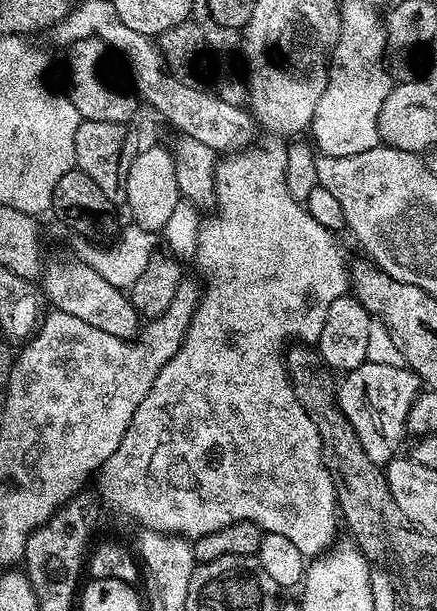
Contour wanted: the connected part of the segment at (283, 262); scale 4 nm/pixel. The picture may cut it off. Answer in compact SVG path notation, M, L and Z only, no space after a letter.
M236 150L231 154L225 155L216 166L216 199L214 209L216 208L216 216L212 216L203 221L198 230L197 248L194 255L196 268L200 272L204 272L202 295L200 305L196 307L194 318L190 322L188 331L184 334L184 341L178 350L178 354L174 354L174 358L170 358L162 366L160 373L154 378L154 386L150 386L150 390L146 394L146 398L142 398L142 402L138 402L138 410L134 410L134 418L130 418L130 426L126 426L126 434L122 434L122 442L118 442L118 450L114 450L114 454L110 454L110 458L106 458L104 463L100 465L94 476L94 484L96 480L95 495L99 497L99 503L109 508L112 512L117 512L120 516L125 516L128 520L137 520L141 529L150 531L175 533L177 536L185 538L195 538L202 534L210 534L210 530L218 530L222 526L230 526L239 520L246 522L254 522L264 532L273 532L274 534L286 534L286 538L290 538L290 542L294 542L294 546L298 546L298 550L302 550L305 558L315 558L328 551L332 547L336 536L336 520L338 524L338 505L336 502L336 484L332 481L330 470L326 470L324 459L320 451L322 450L322 442L318 438L318 426L314 426L314 422L310 422L310 414L306 414L306 410L302 410L302 406L298 402L298 398L294 394L294 386L288 377L288 367L284 364L284 353L289 347L290 342L316 342L319 341L322 334L322 326L326 326L326 314L330 311L330 305L334 302L334 298L342 298L350 288L350 260L344 257L344 248L339 244L337 233L326 230L326 226L322 226L318 222L314 222L314 218L310 218L307 207L301 201L295 200L290 194L290 190L286 186L286 166L288 165L287 151L281 152L248 152L249 150Z

